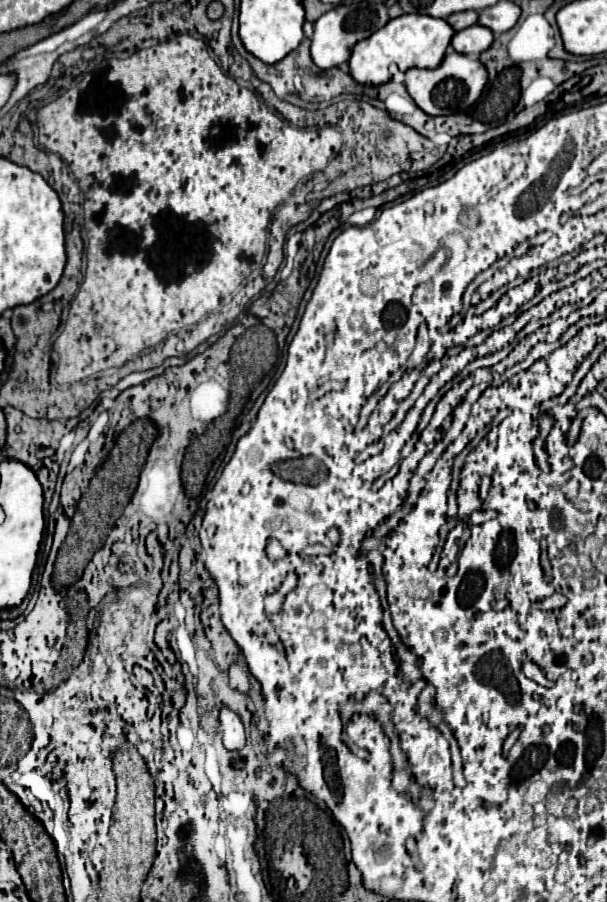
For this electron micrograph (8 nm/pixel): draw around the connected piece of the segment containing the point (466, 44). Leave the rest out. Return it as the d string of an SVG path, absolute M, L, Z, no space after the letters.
M472 25L454 33L450 47L462 55L480 55L492 45L492 41L494 35L490 33L490 29L482 29L482 25Z

